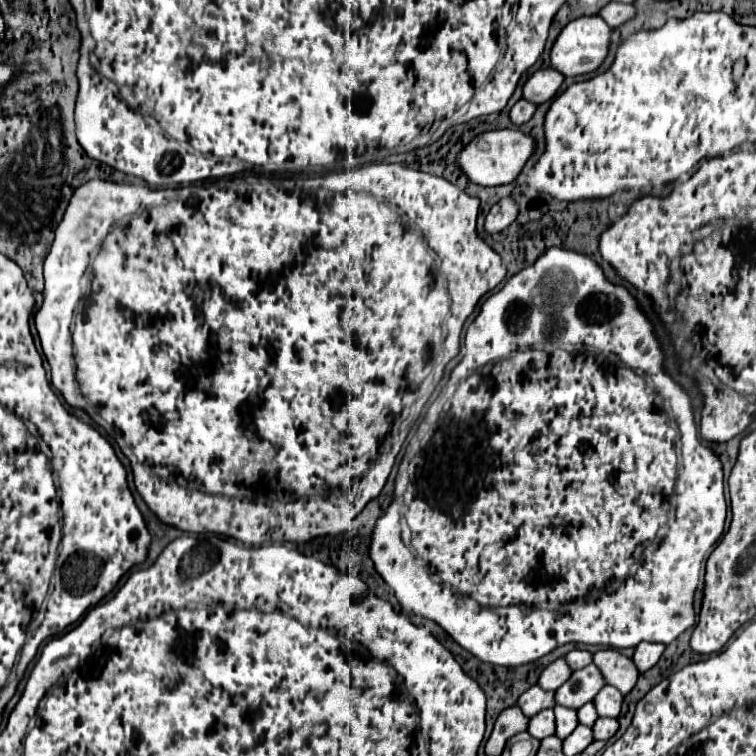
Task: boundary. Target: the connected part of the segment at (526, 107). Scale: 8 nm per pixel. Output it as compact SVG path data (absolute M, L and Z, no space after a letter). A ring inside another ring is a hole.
M521 98L521 100L511 108L511 120L513 120L513 124L521 126L521 124L529 122L529 120L533 118L533 114L535 114L535 108L537 108L537 104L527 102L525 98Z

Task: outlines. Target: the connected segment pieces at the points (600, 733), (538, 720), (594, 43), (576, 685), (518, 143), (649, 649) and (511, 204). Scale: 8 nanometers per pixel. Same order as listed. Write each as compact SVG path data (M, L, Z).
M599 718L593 726L595 740L609 740L619 730L617 718Z
M551 708L547 710L541 710L539 714L535 714L529 722L529 730L527 730L533 738L547 738L547 736L553 736L555 734L555 714Z
M581 16L577 20L569 22L553 44L551 66L565 76L581 76L581 74L595 72L609 54L611 32L613 32L613 28L607 22L603 22L603 18L599 18L599 16Z
M589 664L581 670L575 670L571 678L557 690L557 704L567 706L567 708L579 708L587 702L595 700L595 694L607 686L603 674L599 674L599 668L595 664Z
M507 128L507 130L493 130L479 134L463 152L459 154L459 166L469 176L471 182L481 186L501 186L511 184L521 174L525 162L535 152L535 138L523 134L521 130Z
M641 642L635 648L635 654L633 654L633 660L635 660L639 672L647 672L649 668L653 668L659 662L663 650L665 650L665 644L659 644L659 642Z
M507 196L503 200L499 200L487 214L485 218L485 230L489 234L495 234L495 232L501 232L505 230L511 222L515 222L515 218L519 216L519 206L515 202L513 196Z

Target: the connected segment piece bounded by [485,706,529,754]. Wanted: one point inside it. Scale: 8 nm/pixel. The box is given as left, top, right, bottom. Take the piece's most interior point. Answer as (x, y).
(512, 721)

